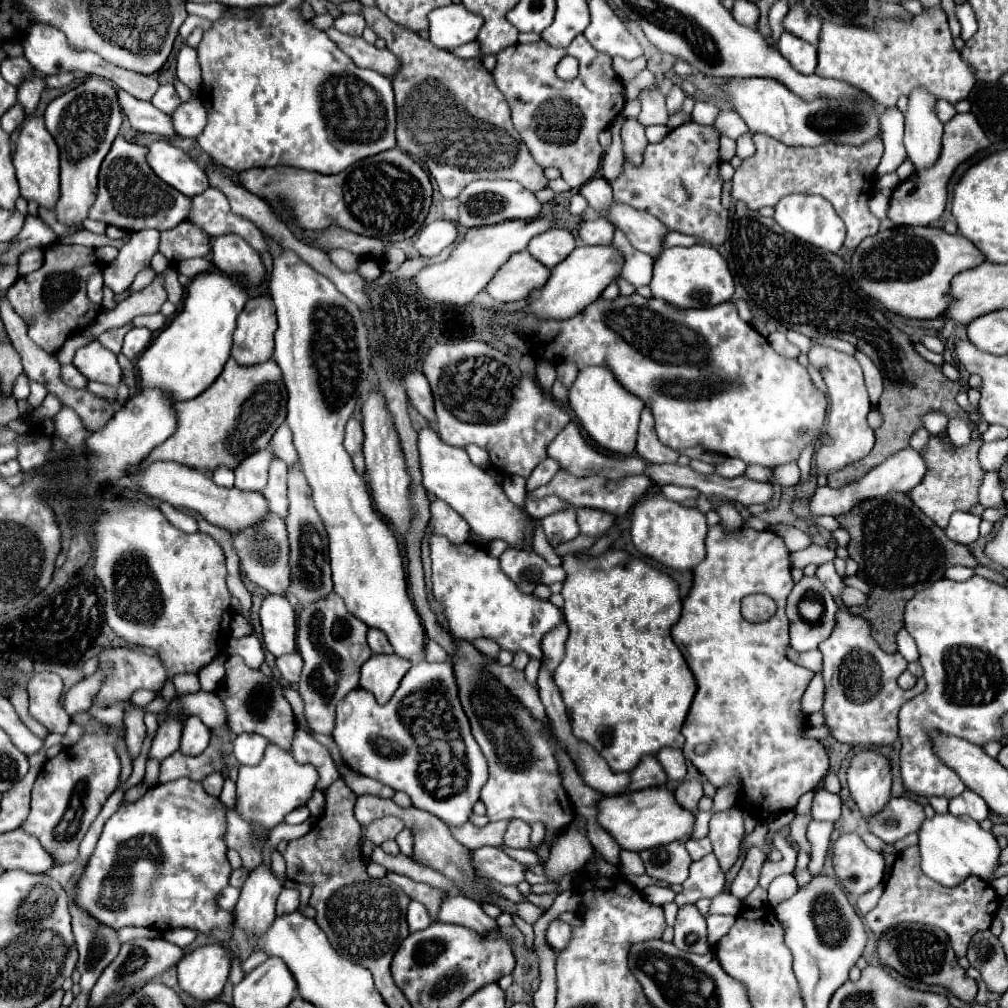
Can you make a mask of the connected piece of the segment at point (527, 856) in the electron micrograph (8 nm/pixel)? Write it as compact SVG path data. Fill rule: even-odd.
M502 846L502 849L508 856L512 857L513 859L516 859L523 865L536 865L541 863L540 858L533 851L512 849L506 846Z

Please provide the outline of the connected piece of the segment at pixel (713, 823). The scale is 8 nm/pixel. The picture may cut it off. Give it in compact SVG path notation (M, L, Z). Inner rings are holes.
M726 809L710 819L708 839L712 841L714 855L722 867L722 873L728 873L736 863L742 835L744 835L744 815L740 809Z

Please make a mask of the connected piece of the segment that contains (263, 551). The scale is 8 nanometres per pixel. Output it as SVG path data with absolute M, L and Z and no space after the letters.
M270 515L258 527L246 529L240 535L234 535L234 547L240 557L240 567L246 571L246 577L256 585L264 587L270 593L284 595L290 585L290 569L288 569L288 537L286 525L280 517Z

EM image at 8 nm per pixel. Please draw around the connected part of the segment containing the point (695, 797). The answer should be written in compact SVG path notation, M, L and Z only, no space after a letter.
M692 779L692 781L684 781L680 783L680 787L676 789L676 801L680 803L680 807L696 813L698 811L698 801L702 799L702 785L698 779Z

